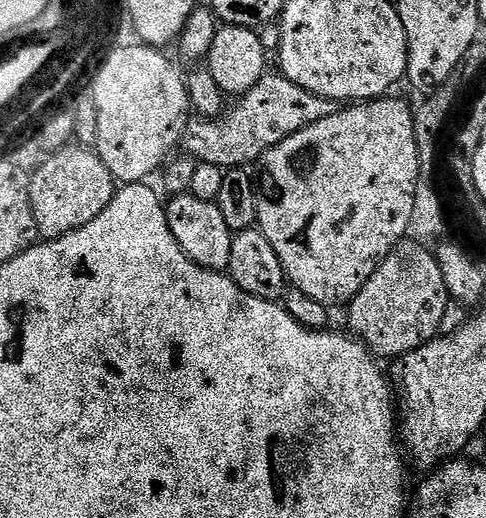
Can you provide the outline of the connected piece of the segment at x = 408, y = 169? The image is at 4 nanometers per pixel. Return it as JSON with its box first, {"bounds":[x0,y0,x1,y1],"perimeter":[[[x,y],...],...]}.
{"bounds":[257,95,419,305],"perimeter":[[[388,95],[385,97],[378,98],[374,101],[368,101],[366,103],[355,103],[350,107],[340,108],[339,113],[329,115],[328,118],[323,118],[319,122],[314,122],[312,125],[306,126],[304,129],[297,131],[295,134],[289,135],[285,138],[283,142],[277,143],[273,146],[266,154],[261,158],[261,166],[263,165],[263,189],[261,185],[261,196],[257,201],[257,225],[258,228],[263,230],[264,235],[269,239],[269,243],[277,251],[277,255],[281,259],[283,264],[283,270],[287,272],[288,282],[293,286],[299,285],[299,289],[307,297],[312,297],[315,301],[328,301],[329,304],[335,305],[338,301],[343,301],[343,303],[350,302],[351,298],[355,297],[359,293],[359,289],[365,284],[371,276],[375,273],[375,269],[379,264],[383,262],[384,257],[395,248],[396,245],[400,244],[408,236],[408,229],[410,227],[410,220],[413,217],[413,209],[416,207],[415,202],[415,192],[417,191],[417,185],[419,181],[419,159],[418,159],[418,147],[417,139],[414,133],[415,125],[415,113],[413,109],[406,105],[403,101],[398,101],[395,95]]]}

